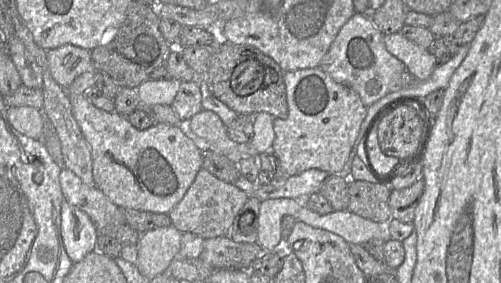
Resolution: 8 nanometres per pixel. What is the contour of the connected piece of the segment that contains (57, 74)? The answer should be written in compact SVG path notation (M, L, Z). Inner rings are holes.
M65 44L47 50L46 54L52 78L65 90L76 77L93 68L91 51L79 46Z

